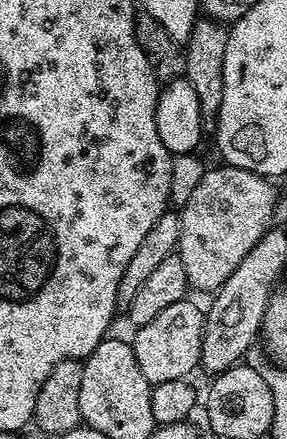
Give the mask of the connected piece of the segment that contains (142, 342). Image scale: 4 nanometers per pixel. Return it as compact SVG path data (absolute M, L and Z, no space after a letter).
M185 298L166 306L166 310L161 310L151 322L133 331L136 333L130 336L130 343L134 358L138 358L138 370L142 370L148 384L183 380L200 368L205 315L203 307L199 308L192 298Z

